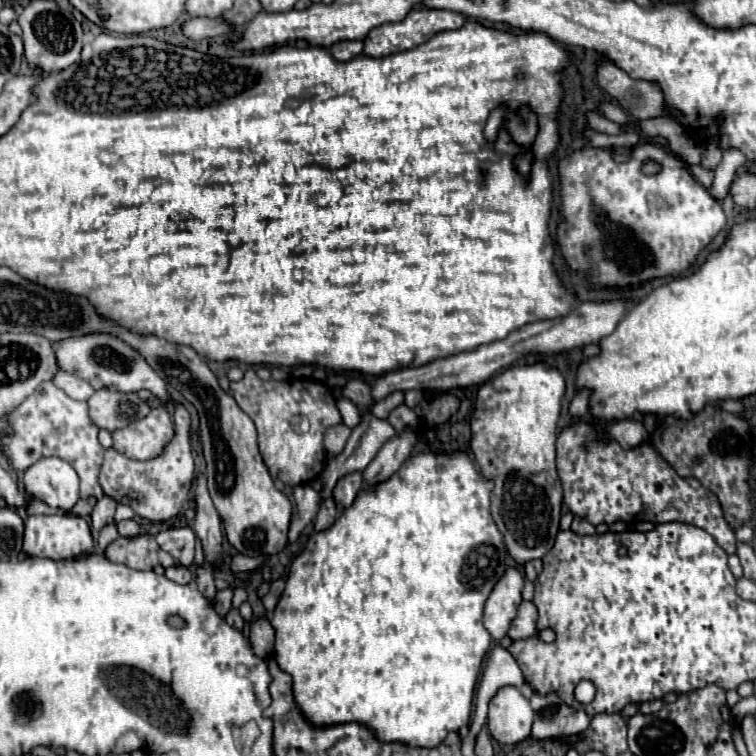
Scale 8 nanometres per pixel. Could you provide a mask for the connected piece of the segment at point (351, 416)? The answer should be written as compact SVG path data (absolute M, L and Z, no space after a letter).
M345 398L337 400L337 408L339 408L341 416L343 416L343 422L349 428L355 428L359 424L359 410L357 410L357 406L351 400L345 400Z

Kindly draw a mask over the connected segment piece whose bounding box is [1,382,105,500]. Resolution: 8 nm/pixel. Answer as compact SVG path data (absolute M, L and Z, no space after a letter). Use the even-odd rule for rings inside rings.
M45 382L37 386L37 390L15 412L11 412L7 420L13 426L13 436L1 436L1 444L15 470L27 470L41 456L57 456L75 468L81 480L81 498L95 496L99 500L105 496L97 480L105 450L97 440L99 428L87 414L87 402L73 400L55 384Z

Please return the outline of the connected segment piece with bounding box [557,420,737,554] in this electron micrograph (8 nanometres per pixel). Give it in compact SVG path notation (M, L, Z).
M583 420L571 422L557 438L557 470L563 482L563 502L567 508L597 524L613 522L685 522L709 532L715 542L735 554L735 532L723 516L719 500L695 478L681 478L667 460L659 456L653 444L643 442L635 448L621 448L615 440L599 440L599 430Z

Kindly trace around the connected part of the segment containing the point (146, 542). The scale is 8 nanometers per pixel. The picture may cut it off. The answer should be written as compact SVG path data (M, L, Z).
M141 534L135 538L123 538L119 536L105 548L105 558L113 560L115 564L125 564L133 570L153 570L153 566L161 564L167 566L179 566L179 562L163 552L159 544L155 542L155 536Z

